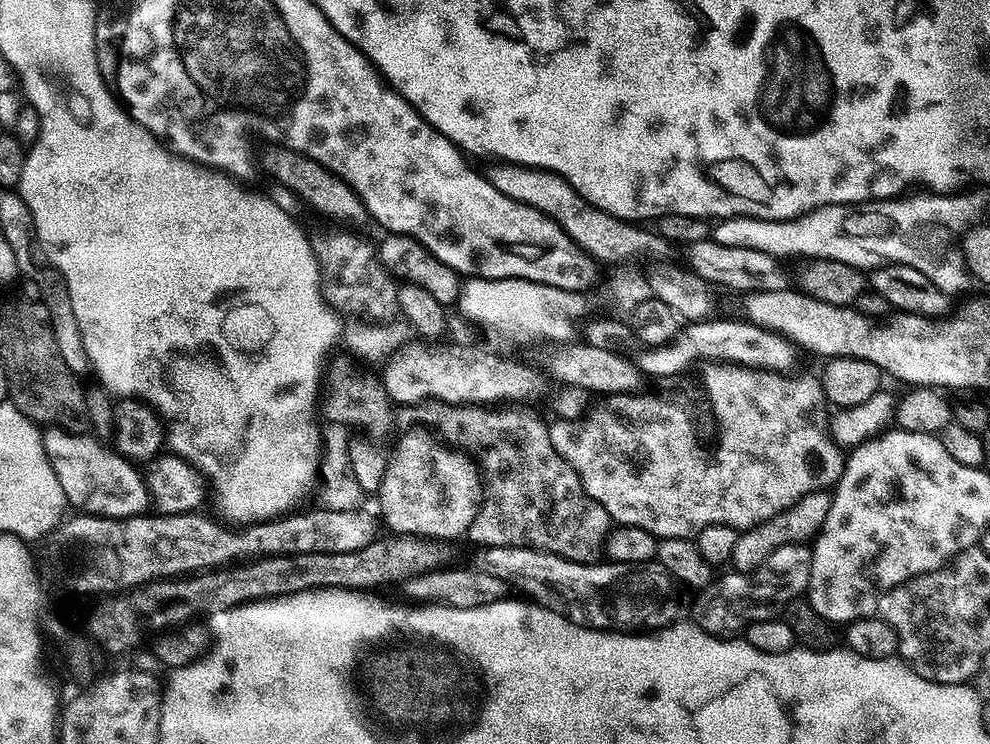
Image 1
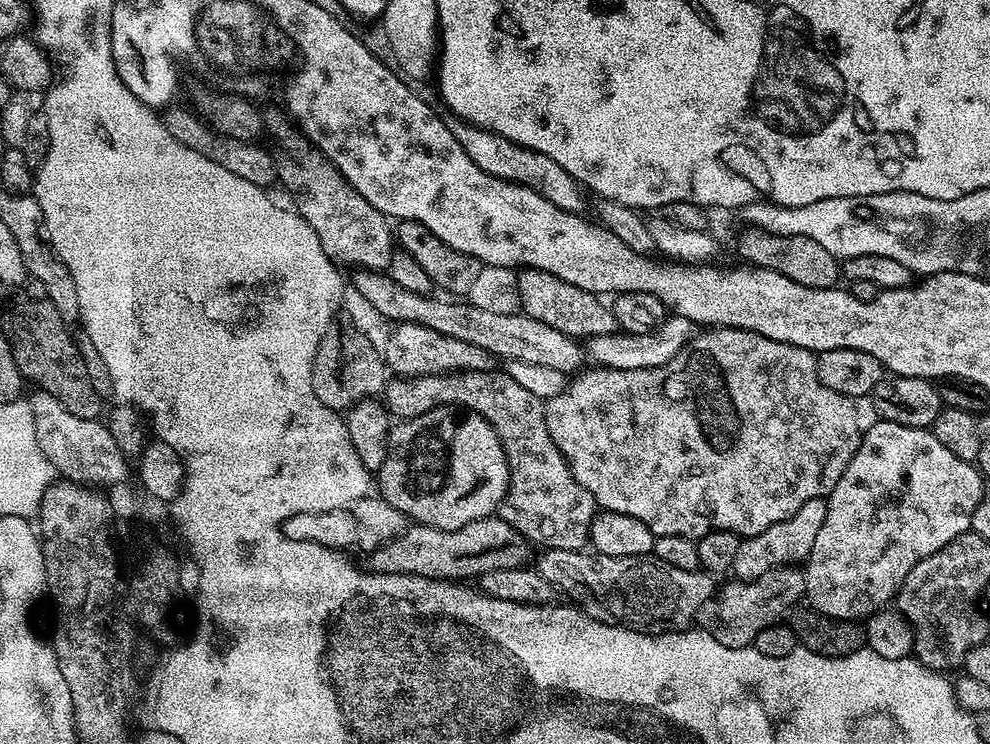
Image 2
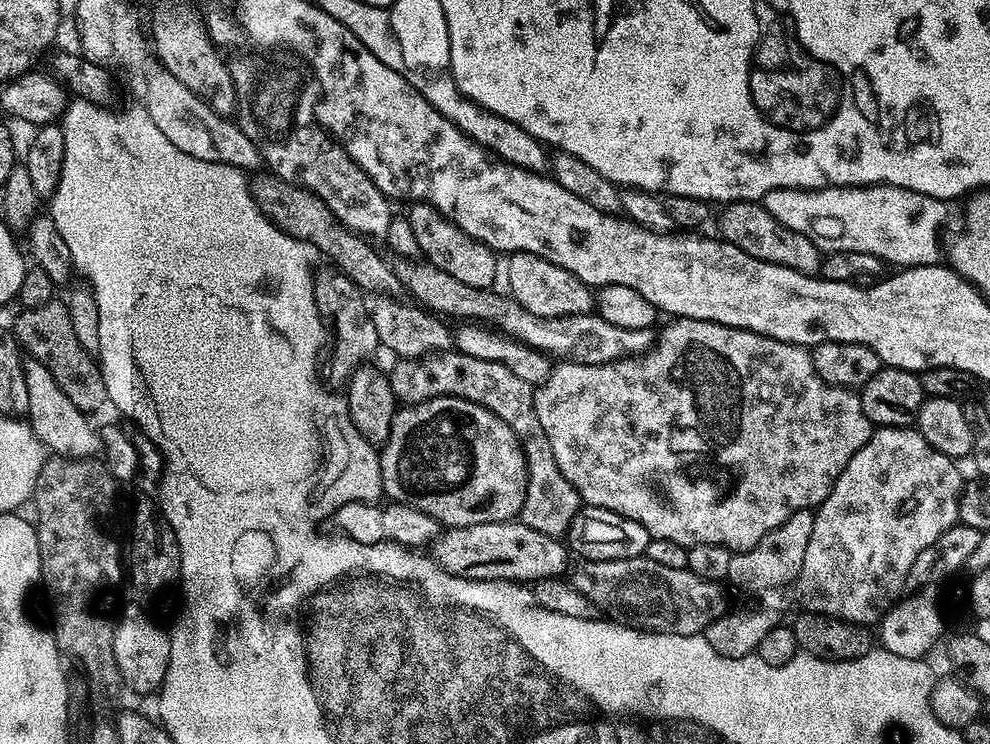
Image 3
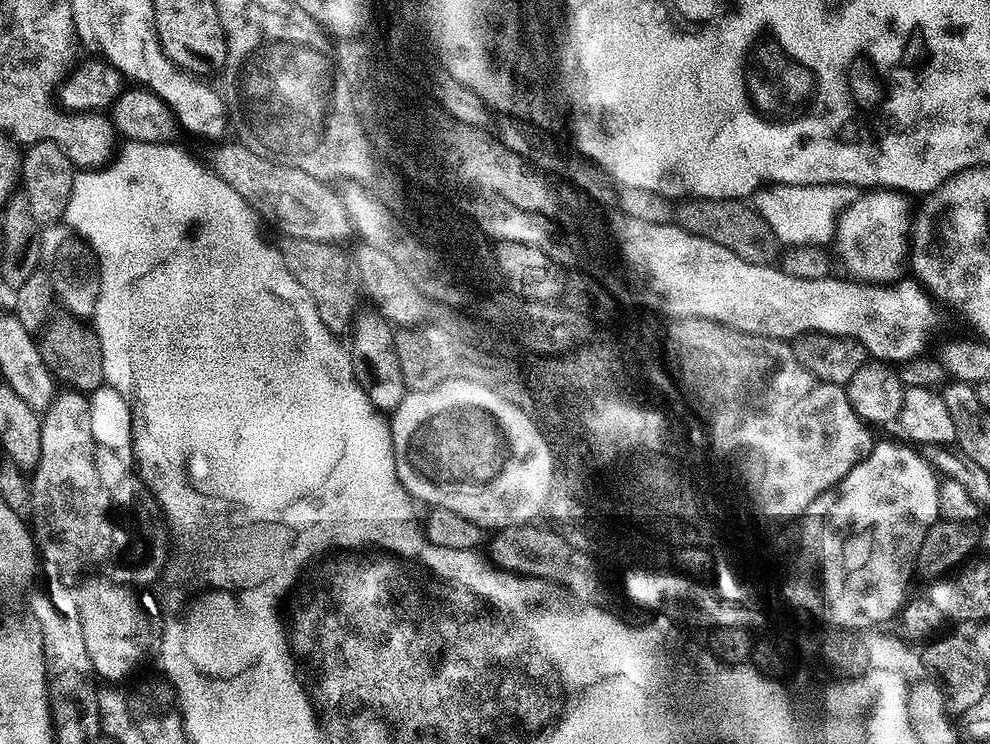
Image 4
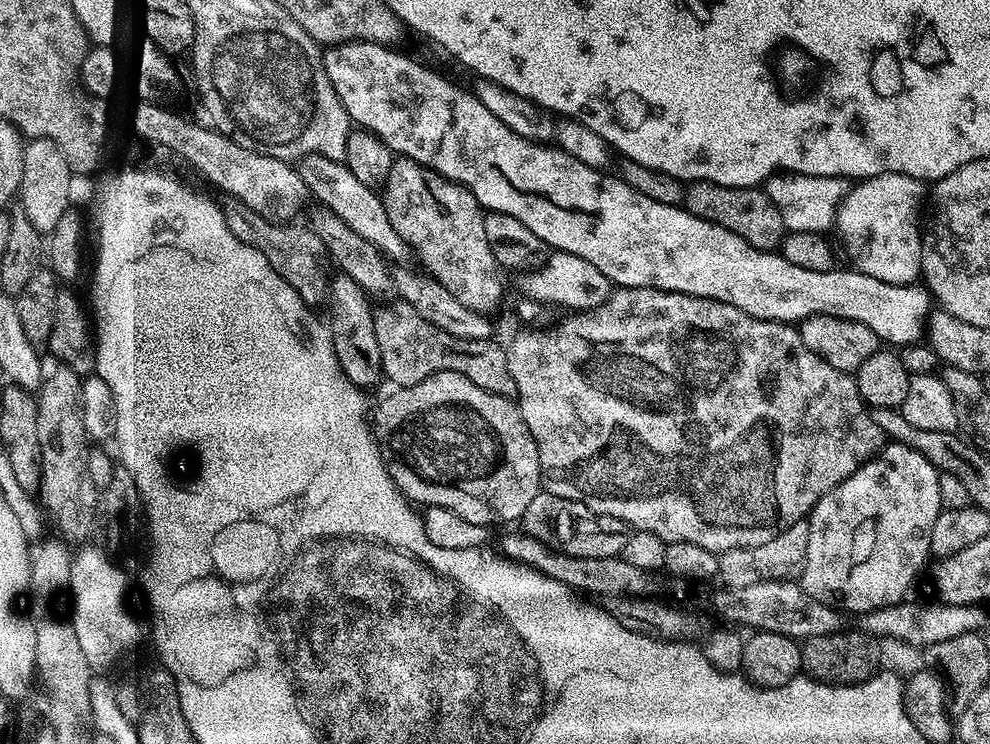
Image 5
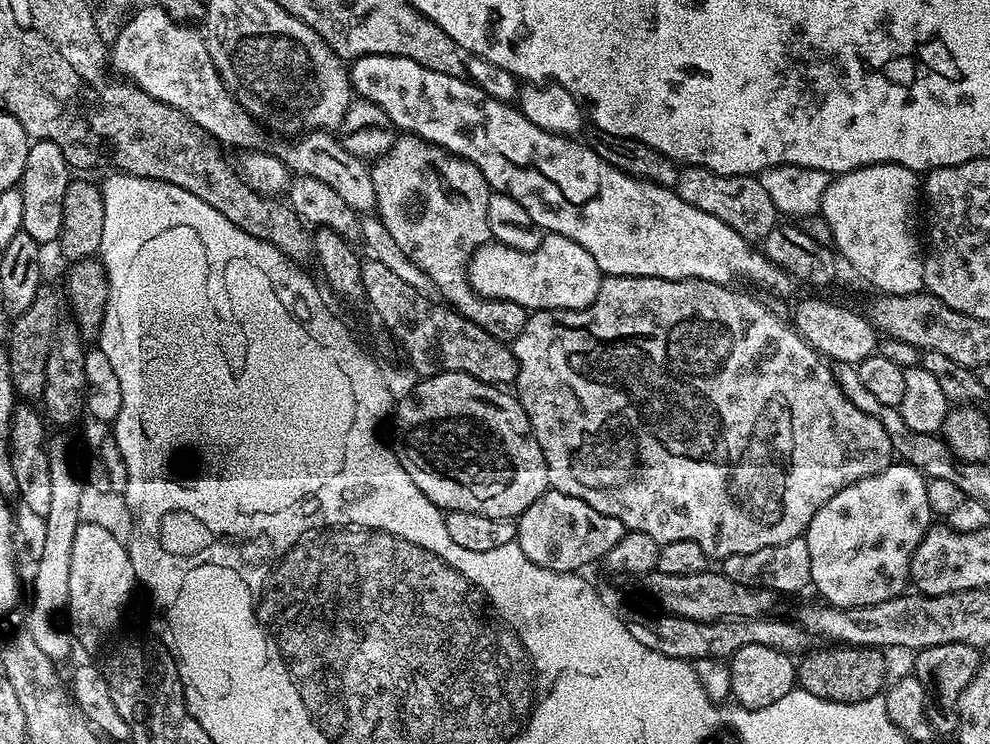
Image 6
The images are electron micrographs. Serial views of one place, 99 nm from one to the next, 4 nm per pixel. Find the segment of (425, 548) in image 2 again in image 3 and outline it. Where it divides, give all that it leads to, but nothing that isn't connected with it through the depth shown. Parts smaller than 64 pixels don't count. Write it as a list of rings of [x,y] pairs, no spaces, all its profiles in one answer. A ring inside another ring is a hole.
[[[513,518],[502,522],[482,522],[478,526],[448,528],[435,541],[434,559],[458,578],[537,582],[563,577],[569,571],[570,552],[560,543],[557,537],[538,534],[538,530],[530,530],[530,526]],[[564,571],[566,572],[563,573]]]

